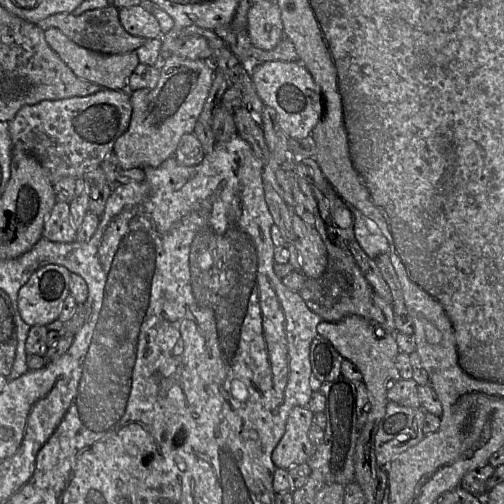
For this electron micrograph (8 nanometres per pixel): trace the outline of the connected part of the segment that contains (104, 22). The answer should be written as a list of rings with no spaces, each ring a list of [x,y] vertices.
[[[114,5],[104,8],[87,10],[80,15],[72,13],[57,13],[39,21],[37,25],[43,30],[57,28],[73,42],[86,49],[102,54],[124,54],[136,51],[147,39],[129,34],[119,19],[119,10]]]

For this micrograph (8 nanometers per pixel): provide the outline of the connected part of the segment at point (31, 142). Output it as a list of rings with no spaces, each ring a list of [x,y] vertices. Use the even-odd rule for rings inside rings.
[[[107,88],[88,96],[44,100],[37,104],[25,105],[18,110],[9,122],[12,149],[14,147],[34,156],[52,183],[65,176],[74,179],[82,178],[84,174],[100,166],[109,153],[114,152],[114,144],[128,129],[131,115],[130,92]]]

